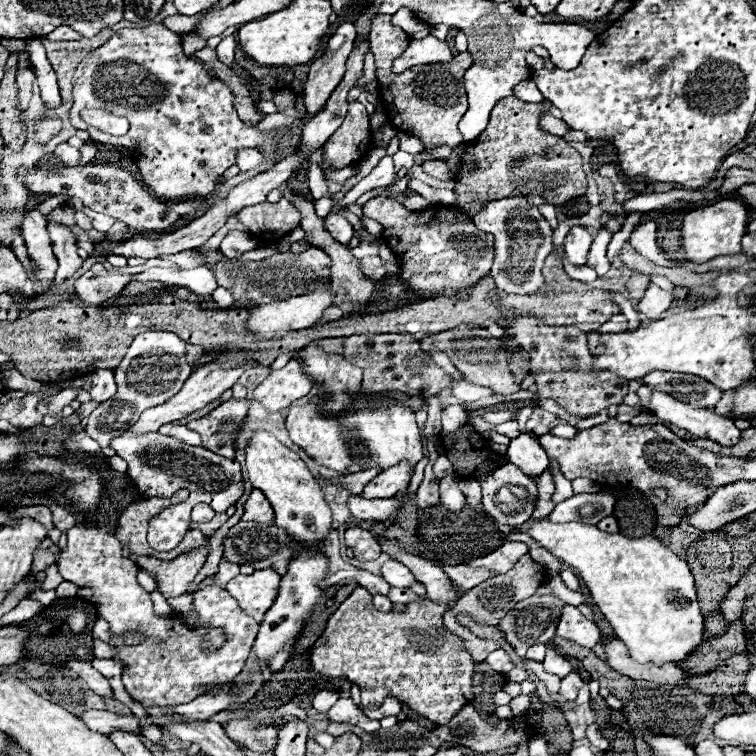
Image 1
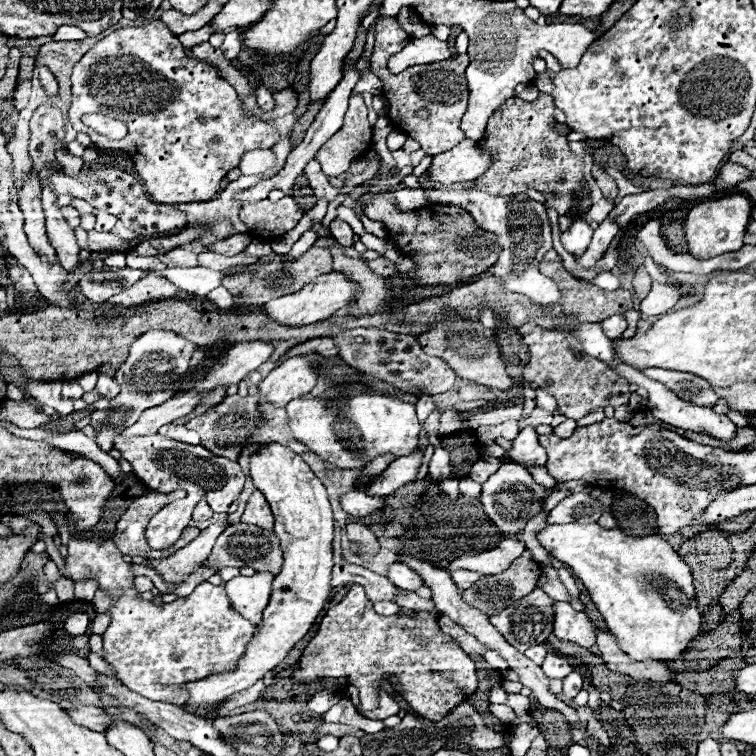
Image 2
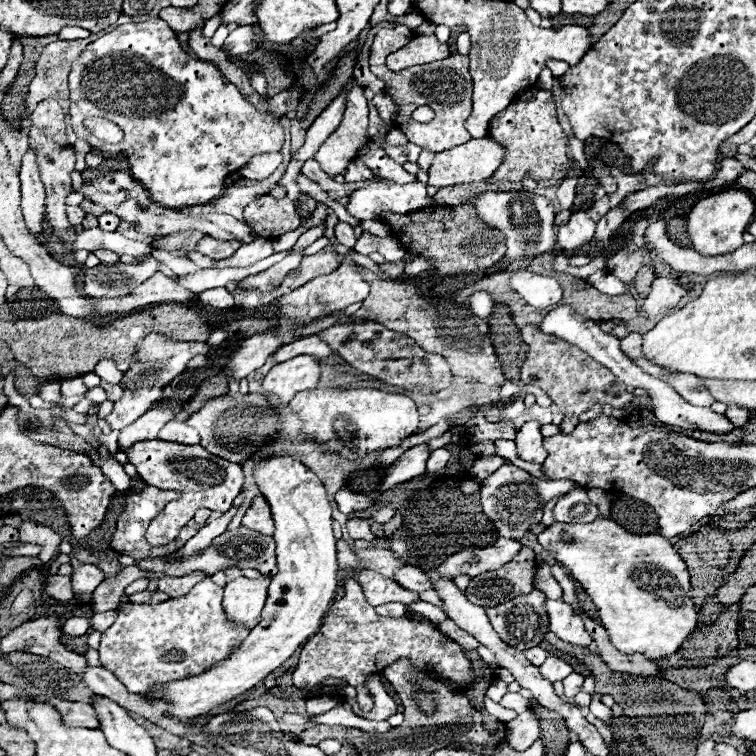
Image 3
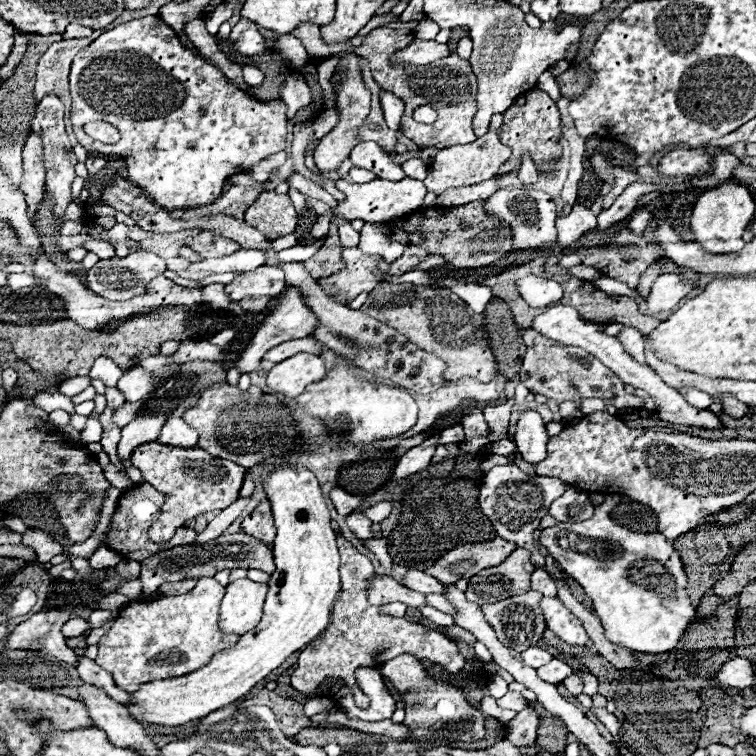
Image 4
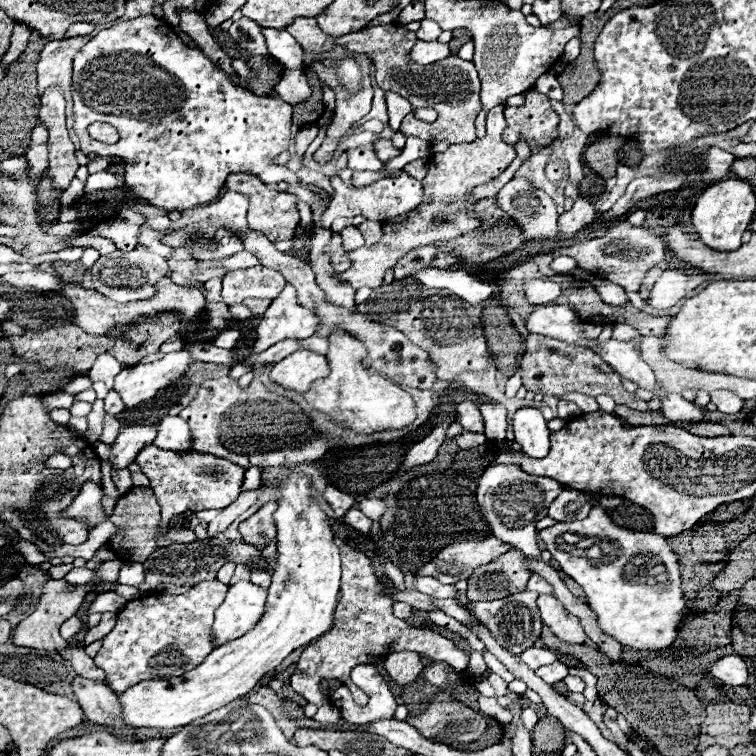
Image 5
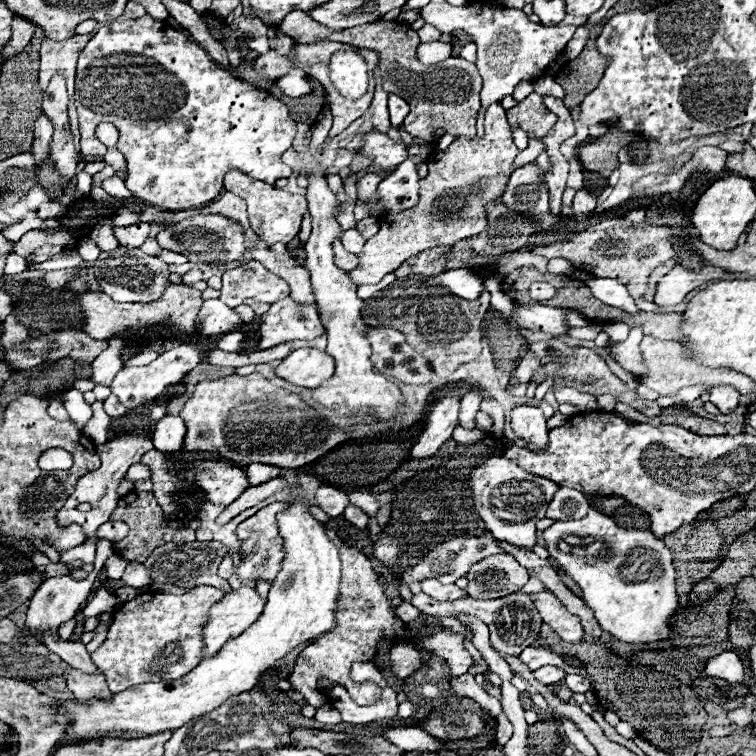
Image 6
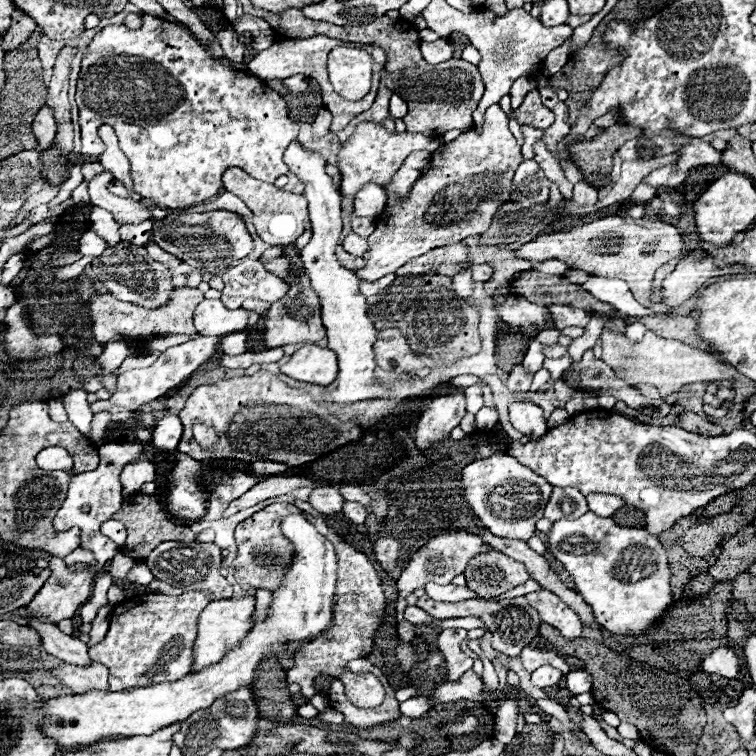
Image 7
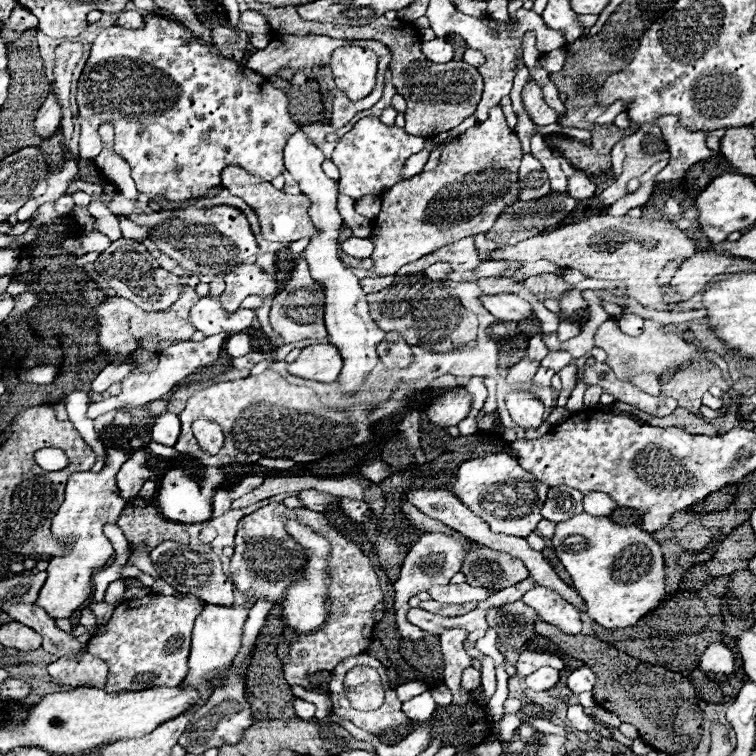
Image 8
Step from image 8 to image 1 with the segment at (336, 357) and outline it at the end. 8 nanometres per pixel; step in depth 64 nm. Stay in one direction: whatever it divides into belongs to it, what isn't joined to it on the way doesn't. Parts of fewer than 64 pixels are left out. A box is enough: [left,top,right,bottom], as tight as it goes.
[254,360,314,412]

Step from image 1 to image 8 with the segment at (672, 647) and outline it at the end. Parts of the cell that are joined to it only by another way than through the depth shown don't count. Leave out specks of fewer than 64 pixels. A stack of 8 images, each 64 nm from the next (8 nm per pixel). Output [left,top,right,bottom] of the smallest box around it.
[552,512,668,630]

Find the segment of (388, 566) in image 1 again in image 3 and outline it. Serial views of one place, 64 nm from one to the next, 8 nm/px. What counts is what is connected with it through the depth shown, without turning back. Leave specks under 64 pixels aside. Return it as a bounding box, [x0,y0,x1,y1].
[394,566,432,592]

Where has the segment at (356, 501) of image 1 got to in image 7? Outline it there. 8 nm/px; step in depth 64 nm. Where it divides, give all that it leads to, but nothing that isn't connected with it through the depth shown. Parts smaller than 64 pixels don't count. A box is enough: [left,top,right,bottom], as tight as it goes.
[310,486,344,514]

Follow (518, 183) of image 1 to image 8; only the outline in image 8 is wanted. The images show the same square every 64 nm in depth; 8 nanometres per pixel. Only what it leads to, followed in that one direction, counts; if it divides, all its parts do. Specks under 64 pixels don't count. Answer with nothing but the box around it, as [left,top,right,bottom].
[522,80,558,126]

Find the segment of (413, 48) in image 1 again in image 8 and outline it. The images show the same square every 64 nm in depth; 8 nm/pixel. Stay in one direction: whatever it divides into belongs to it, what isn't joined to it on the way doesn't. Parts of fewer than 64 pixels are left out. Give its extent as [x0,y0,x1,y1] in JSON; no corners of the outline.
[422,38,454,64]

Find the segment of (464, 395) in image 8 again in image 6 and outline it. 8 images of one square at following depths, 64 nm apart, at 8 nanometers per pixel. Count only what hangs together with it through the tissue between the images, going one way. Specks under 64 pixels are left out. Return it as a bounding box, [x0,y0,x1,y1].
[410,398,460,460]

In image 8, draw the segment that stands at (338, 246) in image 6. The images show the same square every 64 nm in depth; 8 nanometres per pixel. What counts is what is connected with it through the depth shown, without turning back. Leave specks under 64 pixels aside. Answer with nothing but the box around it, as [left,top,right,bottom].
[340,252,373,270]

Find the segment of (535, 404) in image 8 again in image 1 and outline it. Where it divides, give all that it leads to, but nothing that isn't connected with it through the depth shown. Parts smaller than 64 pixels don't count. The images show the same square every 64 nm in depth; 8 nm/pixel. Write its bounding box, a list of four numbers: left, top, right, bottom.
[506,434,548,478]

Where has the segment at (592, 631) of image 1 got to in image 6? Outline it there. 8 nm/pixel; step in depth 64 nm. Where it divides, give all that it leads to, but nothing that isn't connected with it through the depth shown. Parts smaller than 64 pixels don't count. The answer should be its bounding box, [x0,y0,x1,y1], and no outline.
[532,592,584,642]

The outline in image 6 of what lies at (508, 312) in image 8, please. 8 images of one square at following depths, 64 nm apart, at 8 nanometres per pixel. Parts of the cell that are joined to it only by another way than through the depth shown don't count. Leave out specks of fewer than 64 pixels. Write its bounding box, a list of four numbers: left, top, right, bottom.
[516,304,570,338]

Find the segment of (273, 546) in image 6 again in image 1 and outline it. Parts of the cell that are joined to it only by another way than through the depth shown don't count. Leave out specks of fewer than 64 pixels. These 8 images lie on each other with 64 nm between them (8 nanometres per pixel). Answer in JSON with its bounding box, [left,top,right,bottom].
[242,490,274,524]

